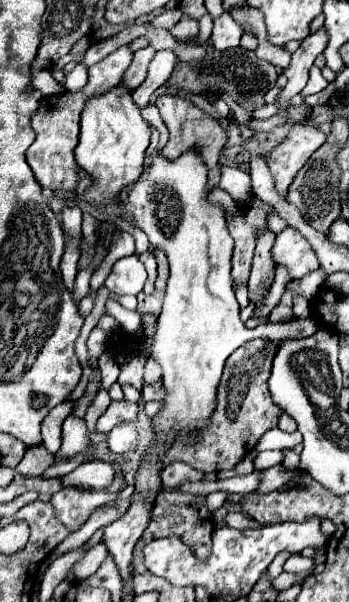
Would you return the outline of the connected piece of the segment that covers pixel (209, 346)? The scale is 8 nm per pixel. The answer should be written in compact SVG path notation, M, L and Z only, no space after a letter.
M151 129L151 141L145 159L152 158L152 165L144 169L138 183L132 185L132 191L128 195L128 201L122 203L110 203L102 211L108 217L120 217L122 213L134 217L134 225L140 227L152 247L162 247L170 261L170 279L168 289L162 305L162 313L158 317L158 329L152 343L152 357L162 367L162 385L166 389L166 397L162 399L162 409L154 417L156 433L160 437L170 437L174 431L174 439L180 437L184 443L194 443L200 429L206 429L210 423L210 417L216 409L216 389L222 377L222 369L226 359L244 343L254 338L270 340L300 339L310 337L318 331L318 325L312 319L296 319L294 323L260 323L254 329L246 329L238 315L238 301L232 289L232 277L230 277L230 257L234 249L234 241L226 229L224 209L216 203L208 201L206 193L206 165L202 165L202 159L196 151L186 151L176 161L166 161L162 157L158 146L158 132Z

